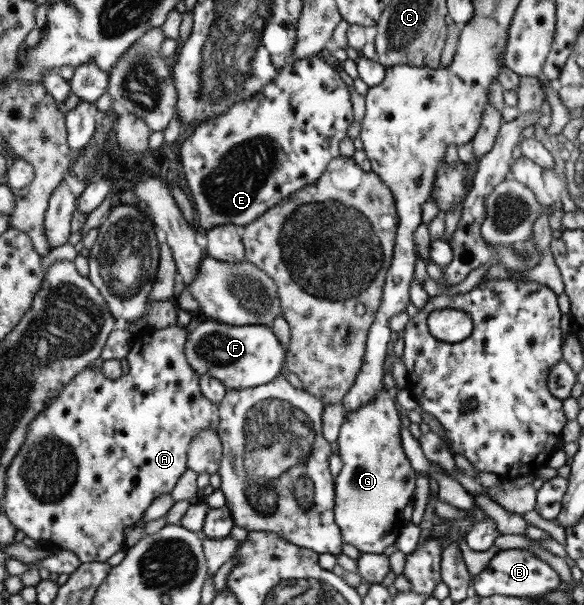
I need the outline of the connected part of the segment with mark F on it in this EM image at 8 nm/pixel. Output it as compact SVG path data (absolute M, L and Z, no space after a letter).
M204 319L186 343L185 356L201 375L212 375L231 389L249 389L272 382L288 367L289 349L285 349L269 326L231 326Z

